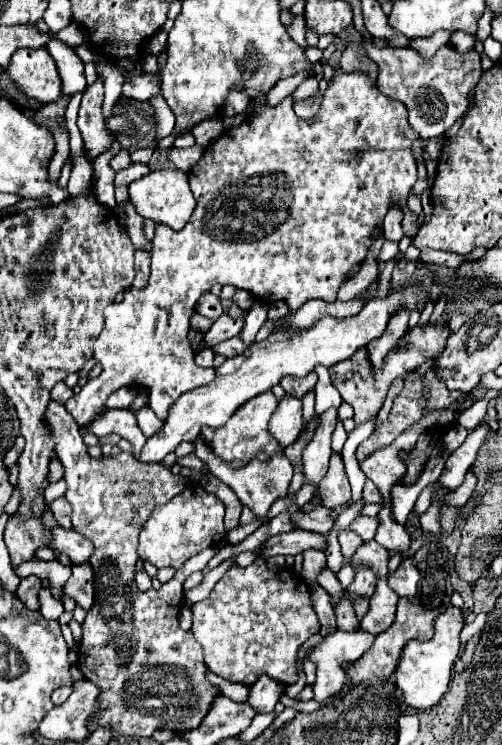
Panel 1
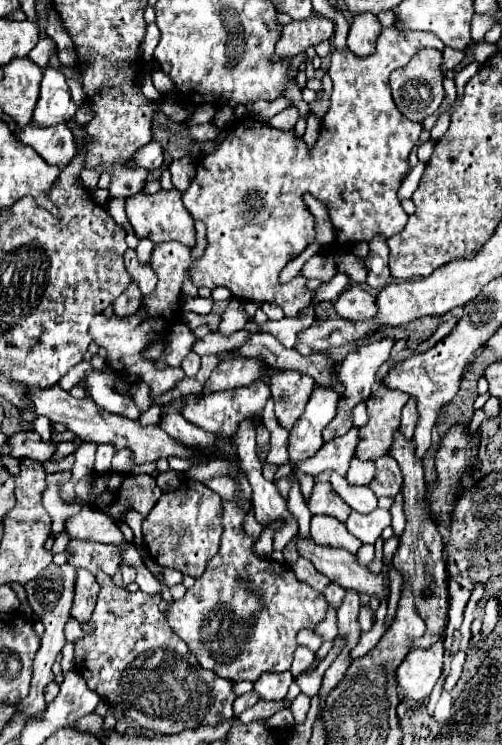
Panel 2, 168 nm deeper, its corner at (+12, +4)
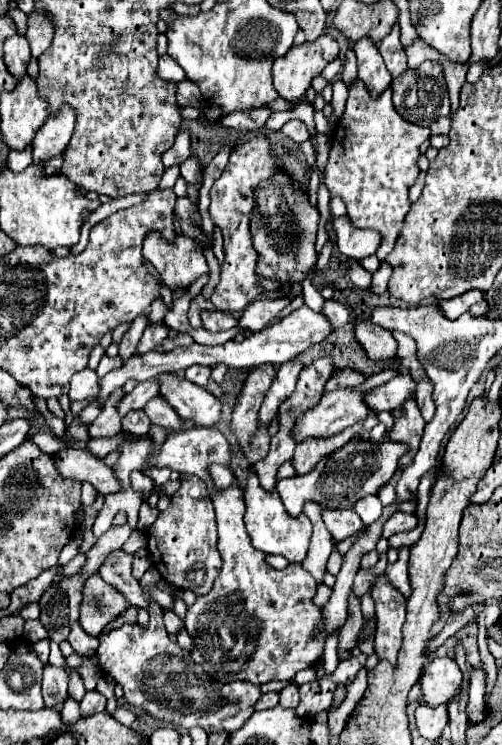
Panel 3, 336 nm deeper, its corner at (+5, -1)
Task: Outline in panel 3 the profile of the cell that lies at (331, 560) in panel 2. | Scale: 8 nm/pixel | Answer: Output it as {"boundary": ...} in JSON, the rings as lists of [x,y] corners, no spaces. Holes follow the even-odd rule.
{"boundary":[[[385,575],[377,577],[371,587],[377,613],[377,633],[375,633],[375,653],[379,659],[387,659],[391,665],[397,663],[401,649],[401,629],[405,623],[405,597],[395,591]]]}

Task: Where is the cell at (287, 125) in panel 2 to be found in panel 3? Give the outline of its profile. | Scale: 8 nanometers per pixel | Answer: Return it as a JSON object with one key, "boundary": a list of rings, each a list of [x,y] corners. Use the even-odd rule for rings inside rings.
{"boundary":[[[297,119],[287,121],[287,123],[285,123],[285,127],[281,129],[281,133],[283,133],[283,135],[287,135],[287,137],[291,137],[291,139],[293,139],[293,141],[297,141],[297,143],[303,143],[303,141],[307,141],[307,139],[309,139],[309,133],[307,133],[305,123],[301,123],[301,121],[297,121]]]}

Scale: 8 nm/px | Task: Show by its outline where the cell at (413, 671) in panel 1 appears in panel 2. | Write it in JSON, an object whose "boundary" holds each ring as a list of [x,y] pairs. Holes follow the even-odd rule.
{"boundary":[[[438,640],[426,650],[414,648],[408,652],[408,658],[404,658],[404,662],[396,670],[396,682],[404,690],[406,698],[422,702],[430,696],[442,672],[442,654],[442,640]]]}

